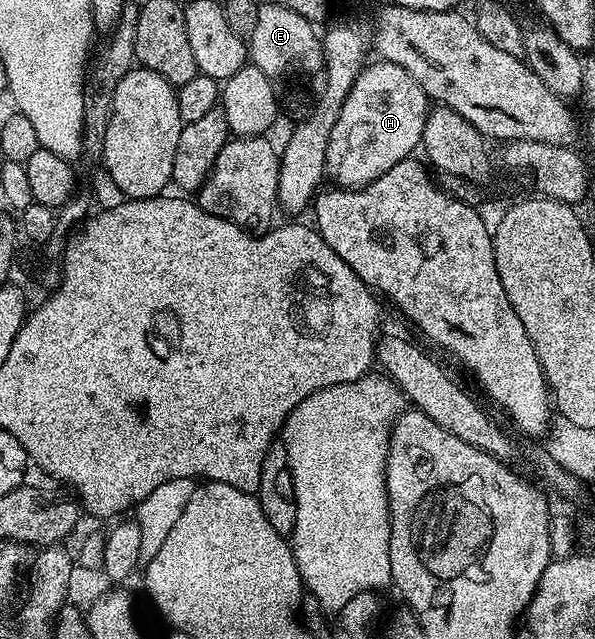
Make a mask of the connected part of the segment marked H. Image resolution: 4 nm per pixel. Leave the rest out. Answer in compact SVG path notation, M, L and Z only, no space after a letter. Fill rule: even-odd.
M381 60L371 61L368 65L363 67L361 72L359 72L358 79L354 82L354 86L348 92L348 96L340 108L340 116L336 120L336 124L330 133L328 148L326 149L326 173L329 181L334 181L335 183L333 183L333 185L338 188L357 188L366 186L372 180L384 176L384 172L388 172L388 168L396 168L396 164L400 164L405 158L411 157L411 155L415 153L414 149L419 149L419 147L422 146L422 133L424 132L427 113L428 99L426 93L422 90L421 82L419 82L413 74L404 72L404 68L400 68L400 64L392 64L391 62L383 62Z

